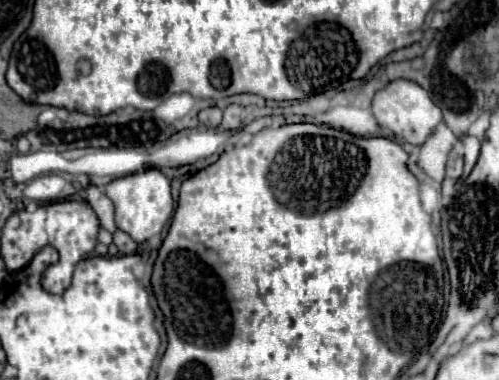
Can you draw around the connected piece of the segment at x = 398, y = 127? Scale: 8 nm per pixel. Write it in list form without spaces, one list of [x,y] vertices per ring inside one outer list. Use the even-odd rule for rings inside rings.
[[[405,79],[391,81],[385,89],[377,91],[373,97],[371,109],[373,109],[373,117],[379,127],[393,131],[397,137],[401,137],[413,145],[423,145],[425,139],[429,137],[429,133],[441,121],[441,111],[437,109],[437,105],[433,105],[431,97],[425,93],[425,89],[421,89],[417,83],[405,81]]]

